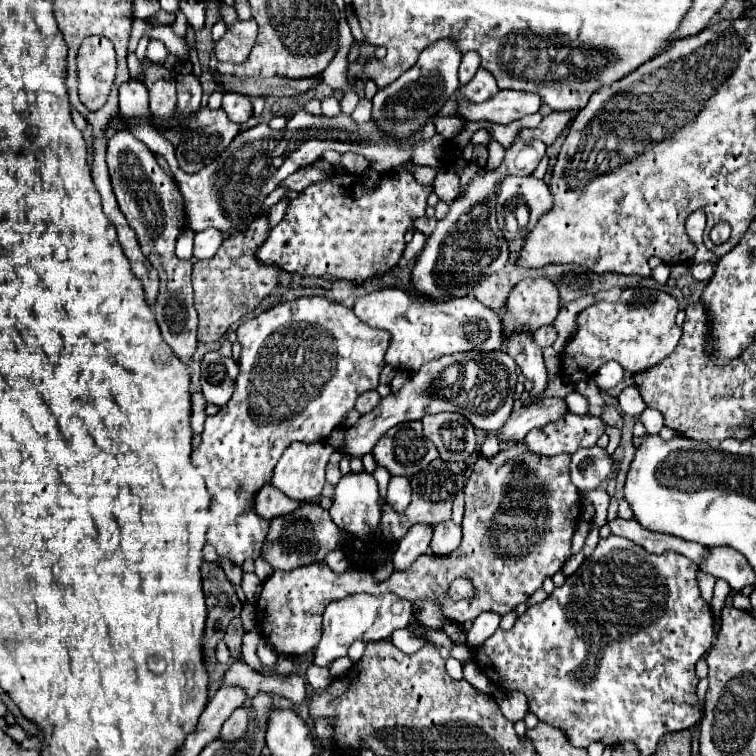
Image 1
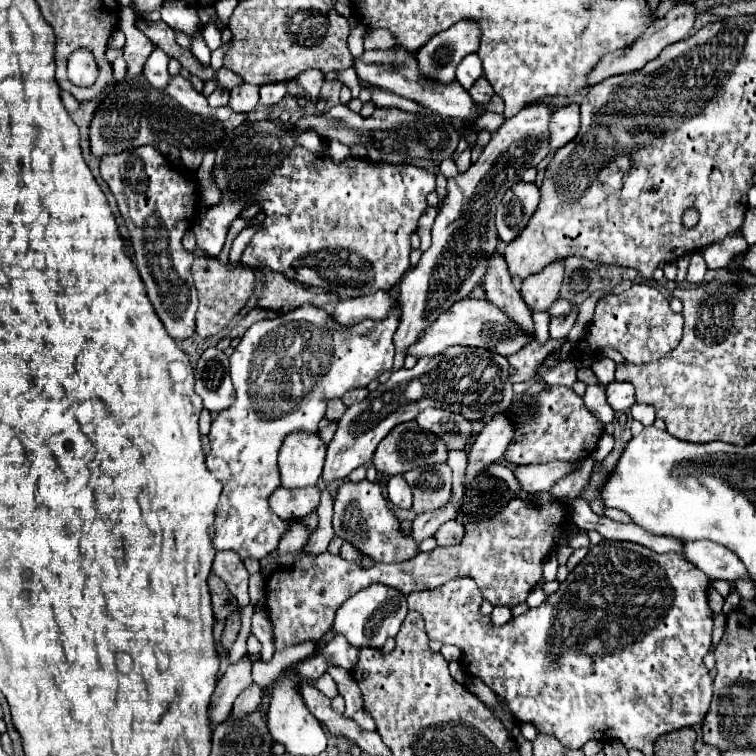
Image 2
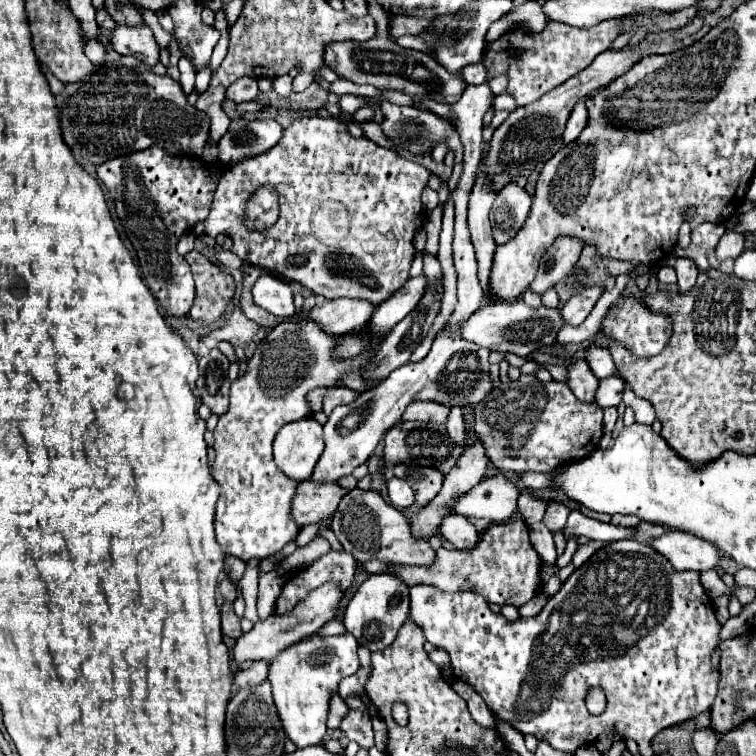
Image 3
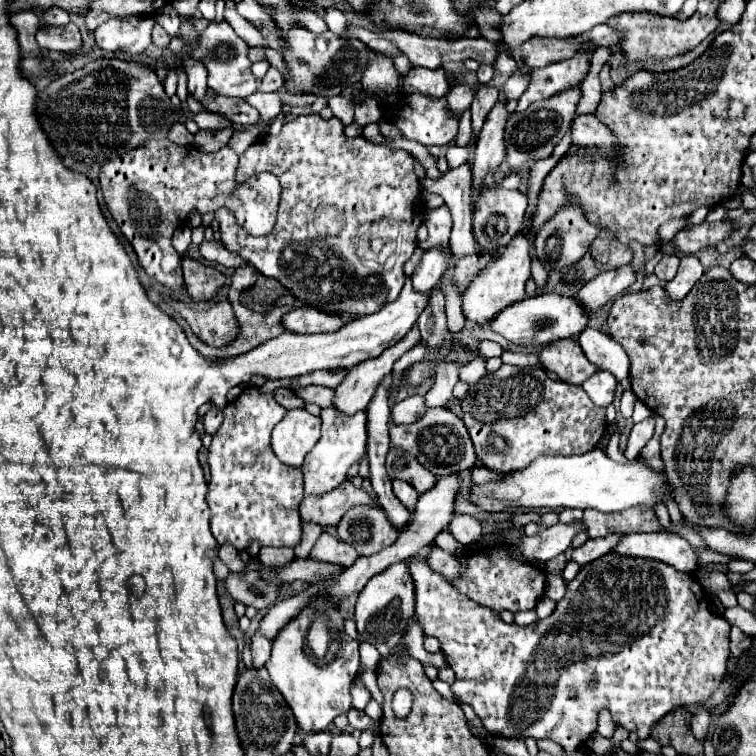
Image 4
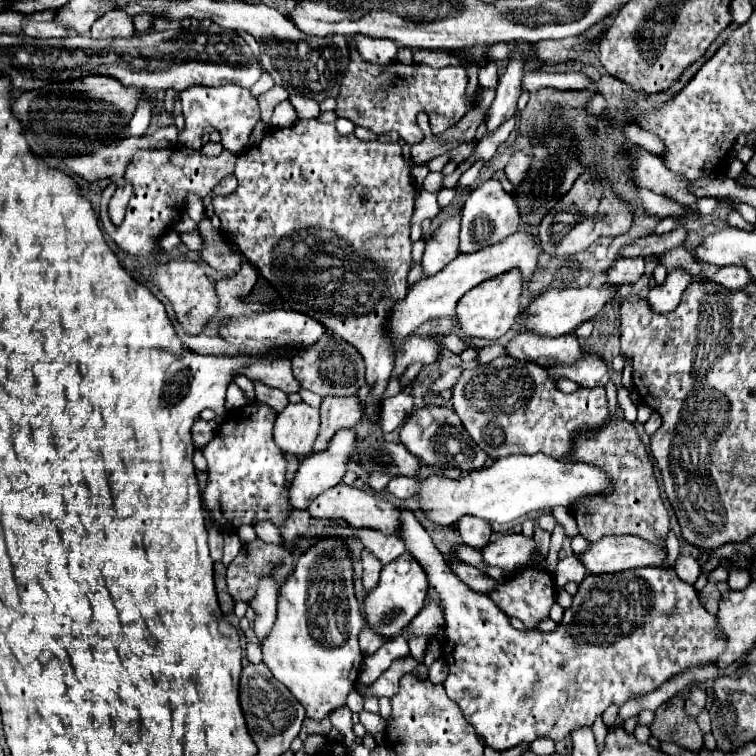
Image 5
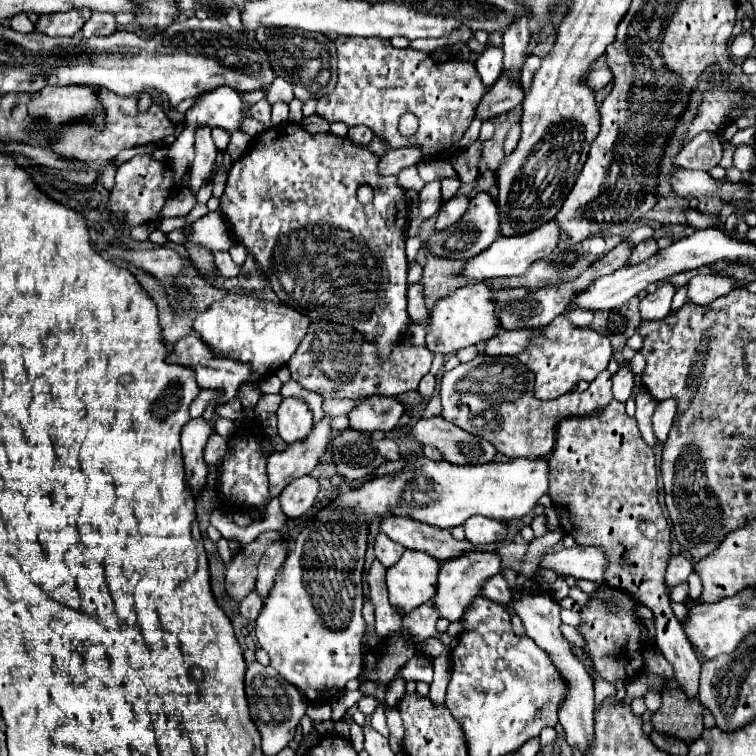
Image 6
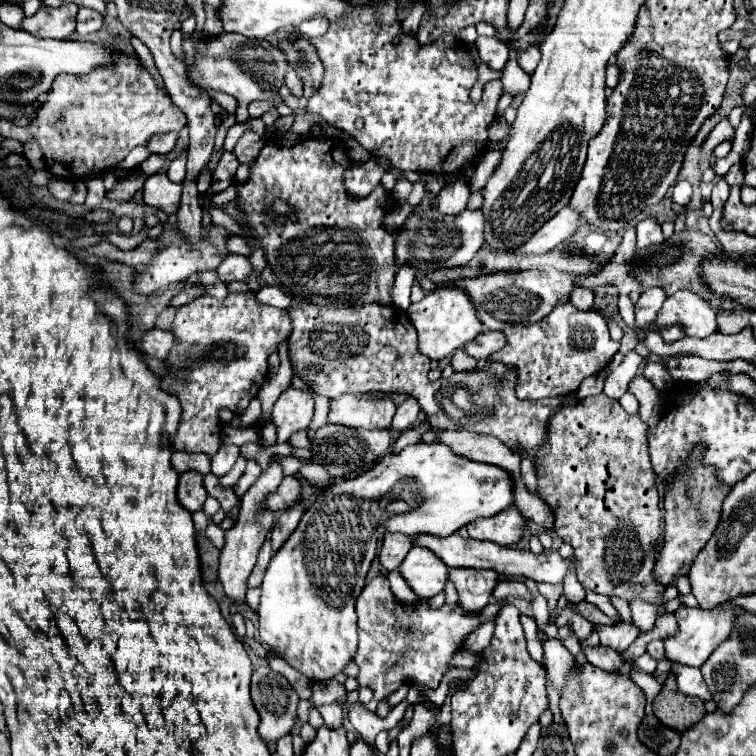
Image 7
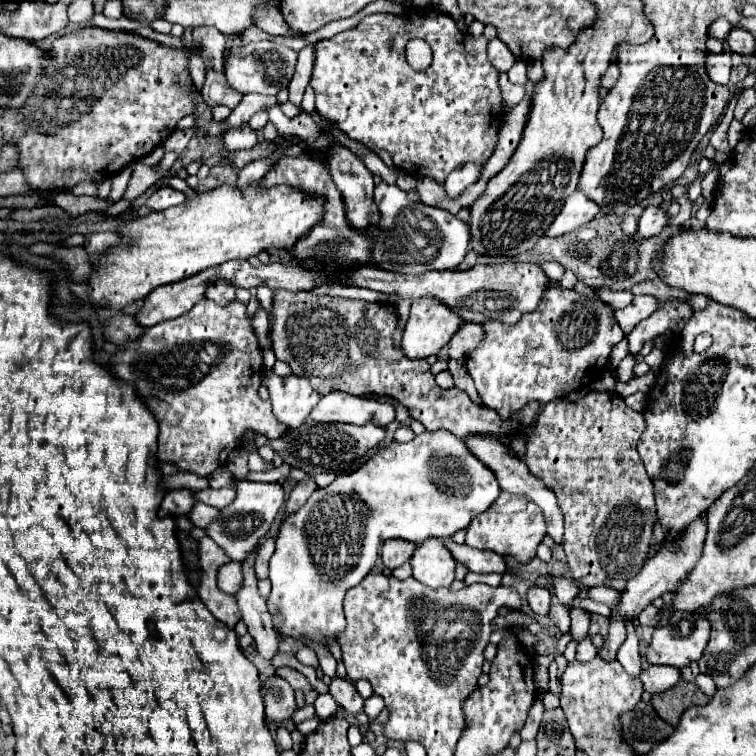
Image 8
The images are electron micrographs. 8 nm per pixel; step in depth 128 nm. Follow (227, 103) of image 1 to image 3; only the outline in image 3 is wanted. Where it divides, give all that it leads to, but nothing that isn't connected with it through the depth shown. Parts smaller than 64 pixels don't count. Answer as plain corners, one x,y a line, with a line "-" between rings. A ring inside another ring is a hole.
238,78
236,82
232,82
228,88
226,88
226,100
232,100
236,104
240,102
250,102
258,96
258,84
256,80
250,80
250,78

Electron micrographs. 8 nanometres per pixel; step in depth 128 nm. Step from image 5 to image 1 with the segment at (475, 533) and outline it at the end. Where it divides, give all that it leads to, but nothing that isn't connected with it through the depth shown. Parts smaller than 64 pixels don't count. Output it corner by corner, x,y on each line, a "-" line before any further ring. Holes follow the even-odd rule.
448,520
448,522
434,526
434,536
432,536
430,548
436,556
444,556
444,554
456,550
460,540
462,540
462,528
458,524
454,524
452,520

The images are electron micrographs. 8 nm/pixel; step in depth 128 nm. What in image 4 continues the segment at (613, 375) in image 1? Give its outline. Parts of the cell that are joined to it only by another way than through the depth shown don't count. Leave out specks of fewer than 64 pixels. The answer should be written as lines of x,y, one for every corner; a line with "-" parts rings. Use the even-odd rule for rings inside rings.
586,328
584,332
580,332
578,342
580,342
586,358
592,364
596,364
600,370
612,372
616,376
616,380
628,378
628,370
630,370
628,356
616,340
610,340
608,334
602,334
594,328

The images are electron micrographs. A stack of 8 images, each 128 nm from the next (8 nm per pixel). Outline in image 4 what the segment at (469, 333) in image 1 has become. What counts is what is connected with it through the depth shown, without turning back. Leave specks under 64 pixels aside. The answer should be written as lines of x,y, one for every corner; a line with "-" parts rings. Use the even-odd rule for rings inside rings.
544,292
508,306
488,324
488,328
504,336
508,342
514,342
520,346
548,346
550,342
580,334
588,326
588,320
590,320
590,314
586,312
586,308
580,304
576,296
-
294,308
288,314
282,316
280,324
294,334
324,334
324,332
336,332
342,328
342,324
350,322
350,316
334,316
318,312
316,308

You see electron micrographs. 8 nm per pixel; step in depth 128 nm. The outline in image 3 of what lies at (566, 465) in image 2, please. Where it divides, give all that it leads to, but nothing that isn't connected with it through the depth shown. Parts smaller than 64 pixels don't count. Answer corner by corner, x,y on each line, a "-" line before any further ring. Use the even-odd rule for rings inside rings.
504,476
482,480
466,496
454,504
454,514
468,518
488,518
492,522
508,522
516,516
518,490

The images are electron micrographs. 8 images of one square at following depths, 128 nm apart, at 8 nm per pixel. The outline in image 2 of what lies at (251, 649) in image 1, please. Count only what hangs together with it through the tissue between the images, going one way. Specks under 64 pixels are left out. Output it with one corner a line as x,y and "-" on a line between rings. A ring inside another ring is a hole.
274,652
274,658
270,662
262,662
262,660
254,660
252,664
252,678
256,684
260,684
262,688
264,686
270,686
278,674
282,674
284,670
284,662
286,658
282,656
282,652

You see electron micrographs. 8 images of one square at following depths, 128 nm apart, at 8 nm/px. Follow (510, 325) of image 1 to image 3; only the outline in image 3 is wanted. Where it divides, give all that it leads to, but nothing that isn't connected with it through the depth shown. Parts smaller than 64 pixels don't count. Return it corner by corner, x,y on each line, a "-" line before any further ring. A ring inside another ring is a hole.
560,236
554,240
554,244
550,244
550,248
542,254
542,264
538,268
538,276
530,284
530,290
542,294
562,280
578,262
582,248
582,240
574,240
574,236

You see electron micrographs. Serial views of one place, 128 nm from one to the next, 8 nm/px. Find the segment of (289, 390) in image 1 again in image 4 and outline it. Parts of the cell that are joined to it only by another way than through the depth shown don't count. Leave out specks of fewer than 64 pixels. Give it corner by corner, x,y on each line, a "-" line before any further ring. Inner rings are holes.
430,248
424,252
418,268
412,274
412,284
416,290
426,292
430,290
434,284
440,282
442,274
448,268
448,260
450,260
452,252
444,250
444,248
-
254,386
226,406
224,422
208,448
212,480
206,502
212,512
210,530
218,544
230,542
238,550
246,550
252,540
260,540
262,546
296,546
300,542
302,522
298,506
304,498
302,474
270,454
270,432
284,414
286,408
272,394
260,394

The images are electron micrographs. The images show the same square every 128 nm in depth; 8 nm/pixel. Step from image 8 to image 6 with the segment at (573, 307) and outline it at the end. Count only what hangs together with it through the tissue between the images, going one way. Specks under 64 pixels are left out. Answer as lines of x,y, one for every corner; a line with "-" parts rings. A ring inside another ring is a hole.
564,314
556,316
548,326
536,328
532,332
534,336
530,344
520,354
516,354
516,358
534,372
534,396
542,400
558,398
560,394
570,392
578,380
592,382
602,370
608,368
610,340
592,328
574,326

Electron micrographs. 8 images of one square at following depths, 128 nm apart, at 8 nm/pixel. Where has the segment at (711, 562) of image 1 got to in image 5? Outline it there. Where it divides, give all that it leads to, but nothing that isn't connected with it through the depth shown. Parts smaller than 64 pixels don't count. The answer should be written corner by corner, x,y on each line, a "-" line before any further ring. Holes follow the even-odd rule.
606,536
588,544
576,558
584,564
588,574
598,576
640,566
660,566
666,560
666,552
638,536

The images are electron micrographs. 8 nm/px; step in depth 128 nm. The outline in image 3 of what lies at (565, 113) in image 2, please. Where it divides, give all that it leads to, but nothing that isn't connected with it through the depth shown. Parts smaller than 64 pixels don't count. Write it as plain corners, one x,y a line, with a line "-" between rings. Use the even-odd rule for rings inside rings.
580,100
580,102
576,104
574,112
572,112
570,118
568,118
568,124
566,124
566,130
564,130
564,144
574,142
574,140
580,136
580,132
584,130
586,122
588,122
588,110
586,110
586,106
584,106
584,100

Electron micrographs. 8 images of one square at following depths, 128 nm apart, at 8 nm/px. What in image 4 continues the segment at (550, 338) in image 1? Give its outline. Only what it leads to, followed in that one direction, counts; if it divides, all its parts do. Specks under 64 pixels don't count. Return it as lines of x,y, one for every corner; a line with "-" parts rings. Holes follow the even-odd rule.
632,264
600,272
596,278
586,282
586,286
578,292
578,300
586,306
588,312
596,312
608,300
626,292
636,282
636,268

